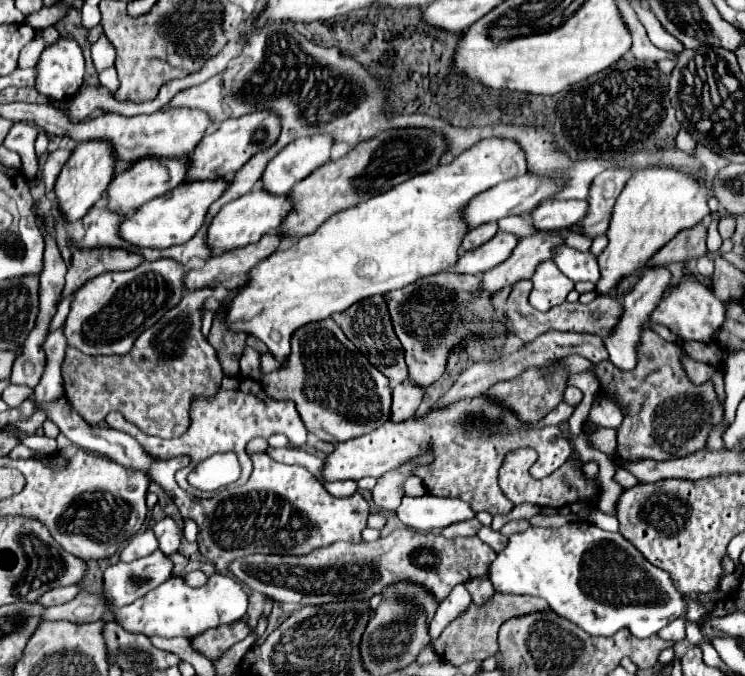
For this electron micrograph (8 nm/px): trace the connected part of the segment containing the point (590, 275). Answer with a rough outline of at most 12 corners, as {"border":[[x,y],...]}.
{"border":[[561,246],[555,264],[573,282],[601,278],[597,256]]}

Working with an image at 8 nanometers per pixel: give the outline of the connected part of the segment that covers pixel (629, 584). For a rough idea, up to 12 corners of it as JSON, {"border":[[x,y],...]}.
{"border":[[619,532],[511,534],[495,592],[593,636],[649,638],[685,594]]}

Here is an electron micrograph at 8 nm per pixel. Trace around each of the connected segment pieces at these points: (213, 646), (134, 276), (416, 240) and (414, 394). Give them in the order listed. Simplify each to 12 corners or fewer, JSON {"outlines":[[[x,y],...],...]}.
{"outlines":[[[233,622],[191,640],[193,648],[217,660],[249,636],[249,626]],[[143,262],[75,292],[67,344],[127,354],[183,298],[185,266]],[[485,138],[249,272],[233,332],[291,334],[457,264],[473,196],[527,172]],[[413,382],[393,388],[391,420],[401,422],[415,414],[423,388]]]}

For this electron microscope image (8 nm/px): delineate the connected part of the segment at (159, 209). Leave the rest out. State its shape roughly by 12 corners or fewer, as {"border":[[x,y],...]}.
{"border":[[227,178],[185,182],[121,226],[135,246],[191,240]]}

